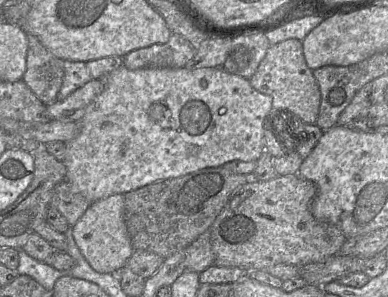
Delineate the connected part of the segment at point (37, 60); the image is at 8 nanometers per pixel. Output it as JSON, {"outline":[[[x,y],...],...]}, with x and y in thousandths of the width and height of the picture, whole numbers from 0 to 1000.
{"outline":[[[70,111],[67,236],[57,269],[124,357],[147,340],[165,259],[165,202],[137,185],[98,128]]]}

